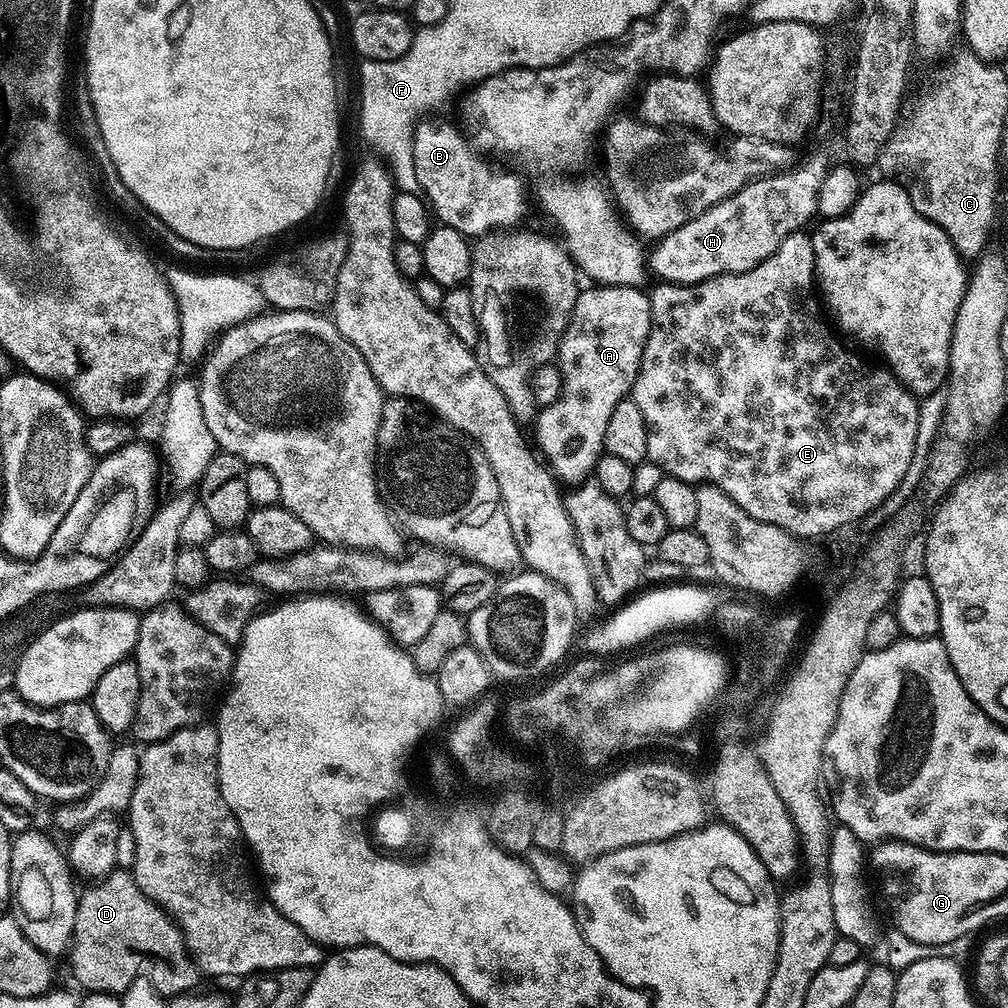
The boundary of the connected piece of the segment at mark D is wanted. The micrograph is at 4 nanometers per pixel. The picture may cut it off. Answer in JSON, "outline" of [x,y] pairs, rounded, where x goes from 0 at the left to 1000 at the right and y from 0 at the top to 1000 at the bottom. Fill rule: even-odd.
{"outline":[[[113,863],[92,877],[95,878],[84,889],[82,886],[76,892],[73,927],[69,938],[71,968],[83,979],[82,983],[121,986],[133,973],[142,971],[149,973],[164,990],[193,981],[193,976],[200,972],[200,968],[183,936],[183,928],[170,909],[136,879],[130,864]]]}

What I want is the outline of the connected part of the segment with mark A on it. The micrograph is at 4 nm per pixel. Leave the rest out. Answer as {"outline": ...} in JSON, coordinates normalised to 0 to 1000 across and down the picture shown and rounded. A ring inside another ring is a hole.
{"outline":[[[580,285],[572,296],[563,325],[556,337],[554,346],[554,368],[558,378],[556,394],[549,401],[539,402],[530,415],[532,440],[536,443],[535,451],[542,457],[543,463],[561,481],[563,479],[563,482],[570,482],[584,475],[591,467],[593,454],[600,451],[599,436],[605,411],[609,411],[609,403],[613,403],[613,399],[624,396],[635,366],[639,344],[647,326],[647,299],[640,291],[638,294],[635,286],[583,285],[587,286]]]}

